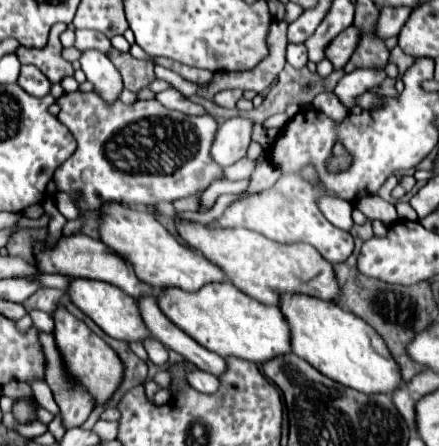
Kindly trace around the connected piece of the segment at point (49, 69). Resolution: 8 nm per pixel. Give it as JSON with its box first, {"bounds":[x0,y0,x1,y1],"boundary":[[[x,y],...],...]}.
{"bounds":[17,24,73,84],"boundary":[[[67,24],[53,26],[53,30],[49,34],[49,42],[41,50],[29,50],[29,48],[23,48],[23,46],[19,46],[19,50],[17,50],[17,58],[19,58],[21,64],[33,64],[33,66],[37,66],[53,84],[61,82],[65,76],[73,74],[71,64],[61,58],[59,34],[65,28],[67,28]]]}

